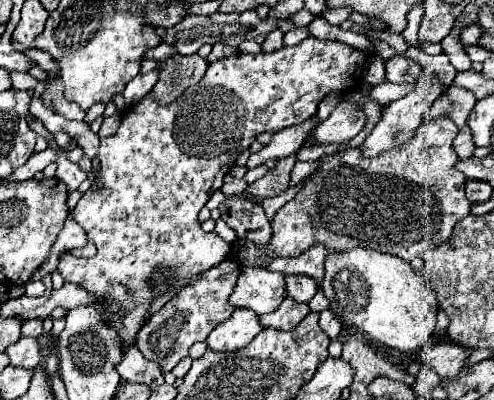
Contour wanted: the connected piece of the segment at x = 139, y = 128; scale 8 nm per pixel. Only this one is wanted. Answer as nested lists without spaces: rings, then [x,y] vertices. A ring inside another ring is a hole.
[[[313,36],[305,38],[305,40],[303,40],[301,44],[297,44],[297,46],[285,46],[285,48],[281,48],[281,50],[269,52],[269,54],[261,54],[261,52],[259,52],[259,54],[235,54],[235,56],[229,56],[229,58],[221,58],[221,60],[211,62],[209,68],[207,68],[207,72],[205,72],[205,76],[203,76],[203,80],[201,80],[199,84],[187,88],[175,102],[171,102],[171,104],[167,104],[167,106],[159,106],[157,102],[153,102],[153,98],[145,96],[141,102],[133,104],[133,106],[129,108],[129,112],[123,116],[119,130],[117,130],[113,136],[101,140],[99,154],[97,154],[97,158],[99,158],[99,174],[95,176],[95,182],[97,182],[99,186],[89,188],[89,190],[81,196],[81,200],[77,202],[77,206],[73,208],[73,218],[83,226],[83,230],[87,232],[87,238],[97,246],[97,254],[95,254],[93,258],[77,258],[77,256],[71,256],[69,252],[63,252],[61,258],[59,258],[59,270],[61,270],[61,276],[63,276],[65,280],[79,284],[79,286],[83,286],[89,294],[93,294],[93,298],[95,298],[95,302],[97,302],[97,308],[101,308],[101,312],[103,312],[103,316],[105,316],[105,320],[107,320],[107,326],[113,328],[113,330],[117,330],[117,336],[119,336],[119,340],[123,342],[123,346],[135,344],[137,332],[143,328],[143,324],[145,324],[145,320],[147,320],[147,312],[149,312],[149,308],[151,308],[151,304],[153,304],[153,300],[155,300],[155,298],[153,298],[153,292],[157,290],[157,286],[151,284],[153,274],[157,274],[157,272],[161,272],[161,270],[169,270],[169,278],[171,278],[171,280],[175,280],[175,278],[179,278],[179,276],[183,276],[183,274],[193,276],[193,274],[197,274],[199,270],[205,270],[205,268],[215,266],[217,262],[221,262],[221,260],[229,254],[231,244],[227,244],[223,238],[219,238],[217,232],[203,232],[203,228],[201,228],[201,224],[199,224],[199,220],[197,220],[197,214],[199,214],[199,210],[207,204],[207,200],[211,198],[211,194],[221,188],[223,178],[225,178],[225,174],[231,170],[231,166],[235,164],[237,156],[251,146],[251,142],[255,140],[257,134],[269,132],[269,130],[271,130],[271,132],[279,132],[279,130],[283,130],[283,128],[289,128],[289,126],[295,126],[295,124],[305,122],[309,116],[313,116],[313,114],[317,112],[319,102],[321,102],[329,92],[333,92],[333,90],[351,92],[351,90],[360,87],[365,60],[367,60],[367,54],[361,52],[361,50],[355,50],[355,48],[343,44],[343,42],[319,40],[319,38],[313,38]]]

